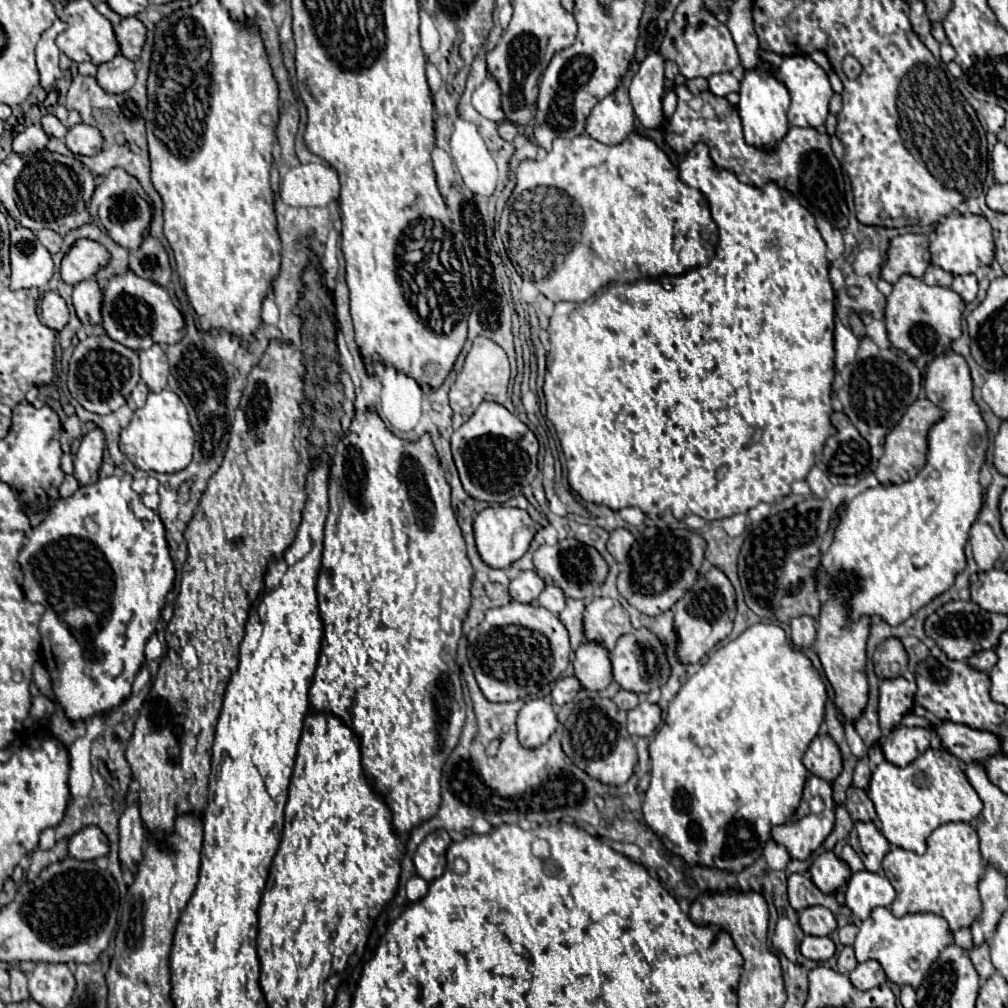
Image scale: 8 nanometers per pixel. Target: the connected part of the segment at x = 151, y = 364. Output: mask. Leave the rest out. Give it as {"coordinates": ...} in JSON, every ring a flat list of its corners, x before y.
{"coordinates":[[159,343,151,345,145,351,139,351,141,359,141,379,151,391,163,391,169,377,169,363,163,347]]}

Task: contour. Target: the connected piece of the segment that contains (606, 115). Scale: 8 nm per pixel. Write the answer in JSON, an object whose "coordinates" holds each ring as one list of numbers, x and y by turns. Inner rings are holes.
{"coordinates":[[619,85,615,93,605,97,591,109,585,131,601,143,615,145,633,131,633,121,635,113,629,101,627,87]]}

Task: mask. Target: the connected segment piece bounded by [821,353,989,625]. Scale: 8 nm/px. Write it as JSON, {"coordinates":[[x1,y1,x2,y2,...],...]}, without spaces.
{"coordinates":[[949,353,947,357,935,357,929,363,925,375,925,395,927,399,943,411,943,417,931,425,927,435,927,463,917,473,915,479,903,485,877,485,859,493,847,507,833,531,833,541,823,553,821,563,827,569,827,577,833,579,835,573,853,571,861,581,861,591,851,597,851,619,857,621,861,615,879,615,889,625,899,625,909,615,917,613,923,605,933,601,937,595,947,591,957,573,965,569,965,543,969,539,969,529,977,521,983,505,983,487,979,483,979,471,985,463,987,451,987,425,981,411,971,395,971,375,965,359,961,355]]}

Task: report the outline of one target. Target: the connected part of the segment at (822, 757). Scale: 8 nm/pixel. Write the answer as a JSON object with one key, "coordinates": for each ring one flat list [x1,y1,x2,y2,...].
{"coordinates":[[817,735,805,757,803,757,803,765,809,769,811,763,811,773,815,773,817,777,827,779,829,783,833,779,837,779,837,775,843,769,843,759,841,759,841,751,837,747,837,743,829,737,829,735]]}

